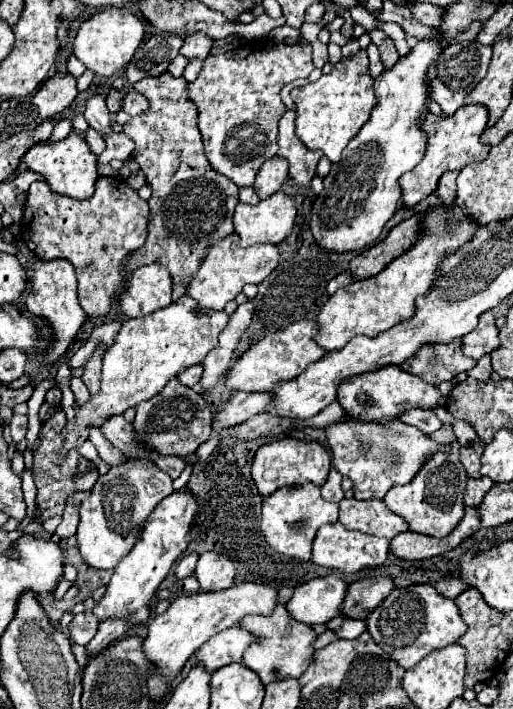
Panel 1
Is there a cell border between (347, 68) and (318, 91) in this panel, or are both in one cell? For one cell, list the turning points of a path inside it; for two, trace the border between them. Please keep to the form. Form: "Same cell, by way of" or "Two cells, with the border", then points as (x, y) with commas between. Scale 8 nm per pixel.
Same cell, by way of (340, 85)

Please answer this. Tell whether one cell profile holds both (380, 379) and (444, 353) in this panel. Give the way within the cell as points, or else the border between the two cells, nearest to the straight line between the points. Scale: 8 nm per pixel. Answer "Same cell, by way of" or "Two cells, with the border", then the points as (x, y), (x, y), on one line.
Two cells, with the border (400, 366), (400, 369), (418, 376), (421, 380), (424, 380), (424, 383), (437, 387)

